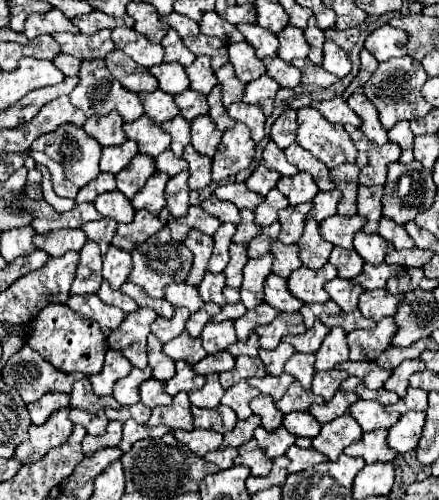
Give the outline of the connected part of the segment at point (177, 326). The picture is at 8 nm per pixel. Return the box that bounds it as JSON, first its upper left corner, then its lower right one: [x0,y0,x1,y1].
[151,307,189,343]

